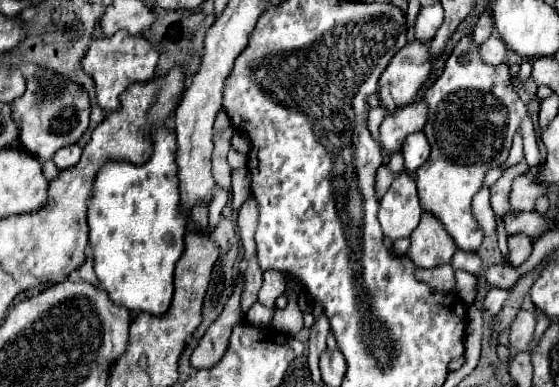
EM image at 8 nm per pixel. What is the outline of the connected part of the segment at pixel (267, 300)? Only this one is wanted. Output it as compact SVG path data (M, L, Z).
M264 271L264 285L262 285L262 289L260 289L260 293L258 293L258 301L264 305L264 307L268 307L268 309L272 309L274 307L274 301L282 295L286 291L286 273L282 273L282 271Z

